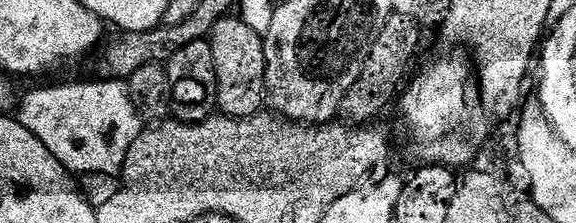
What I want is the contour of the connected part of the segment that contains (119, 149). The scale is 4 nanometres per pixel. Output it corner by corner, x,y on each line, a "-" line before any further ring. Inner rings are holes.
92,79
86,85
53,85
50,89
33,89
22,96
19,101
19,120
31,135
35,135
59,159
64,169
70,174
111,173
120,174
125,165
127,151
131,151
131,143
141,134
143,118
133,102
133,94
129,86
121,79

